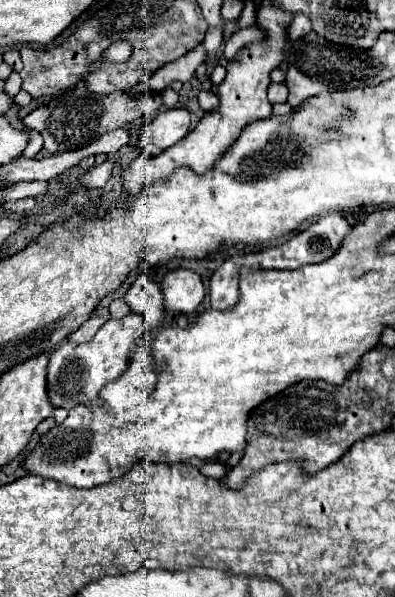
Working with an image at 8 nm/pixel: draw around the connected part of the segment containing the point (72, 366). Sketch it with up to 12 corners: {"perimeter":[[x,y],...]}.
{"perimeter":[[142,316],[108,320],[86,344],[50,354],[52,406],[102,406],[144,334]]}

